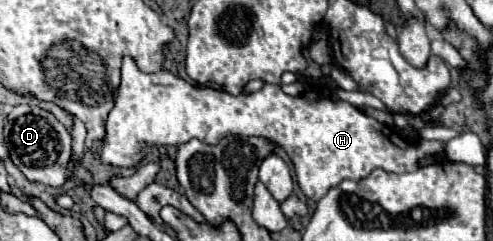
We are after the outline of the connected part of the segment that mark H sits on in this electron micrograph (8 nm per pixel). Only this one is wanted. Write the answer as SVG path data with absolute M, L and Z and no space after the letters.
M123 58L121 66L121 86L117 90L115 106L109 112L107 118L107 138L105 146L101 150L101 162L115 166L115 168L129 168L137 166L143 158L143 146L179 146L189 142L191 138L197 138L201 142L217 144L221 138L231 134L245 134L245 136L263 136L271 142L279 144L289 158L293 160L297 182L301 192L311 200L321 200L333 186L339 186L343 180L355 180L367 178L371 170L381 168L387 172L411 172L417 168L419 158L427 154L437 154L443 150L441 142L427 142L421 140L421 144L413 146L401 140L395 134L389 134L385 130L387 126L379 124L377 120L365 116L361 110L351 106L349 102L337 100L331 96L325 98L309 98L309 96L287 96L279 86L267 84L257 92L251 94L227 94L217 92L213 88L195 88L189 82L181 80L179 76L173 76L167 70L159 70L155 74L141 72L131 58Z

